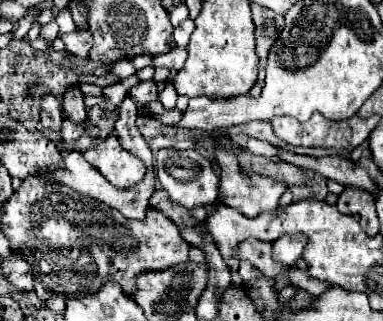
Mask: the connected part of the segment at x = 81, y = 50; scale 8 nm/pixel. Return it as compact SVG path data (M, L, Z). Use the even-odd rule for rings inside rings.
M75 30L71 34L61 34L63 42L65 42L65 48L81 58L87 58L89 56L89 50L93 46L93 36L91 32L83 32L83 30Z

